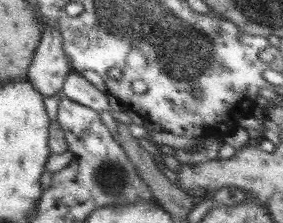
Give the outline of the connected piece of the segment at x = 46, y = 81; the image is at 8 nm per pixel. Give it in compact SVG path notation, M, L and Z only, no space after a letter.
M45 25L41 47L29 68L29 83L45 97L61 92L65 79L72 72L71 63L63 51L63 39L57 27Z

